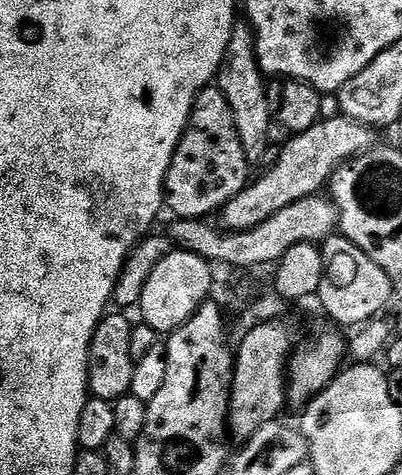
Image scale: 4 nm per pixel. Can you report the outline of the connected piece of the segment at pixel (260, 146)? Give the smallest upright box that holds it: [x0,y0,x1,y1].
[215,25,275,164]

